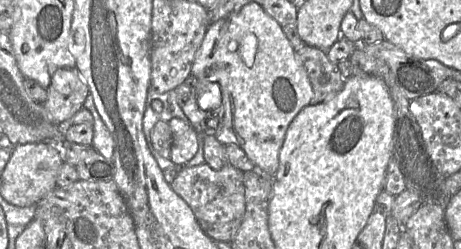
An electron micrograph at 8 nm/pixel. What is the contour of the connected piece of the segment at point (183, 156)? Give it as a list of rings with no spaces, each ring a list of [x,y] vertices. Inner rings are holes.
[[[172,118],[168,124],[173,135],[170,159],[177,165],[183,165],[190,161],[198,151],[198,134],[190,123],[182,119]]]

